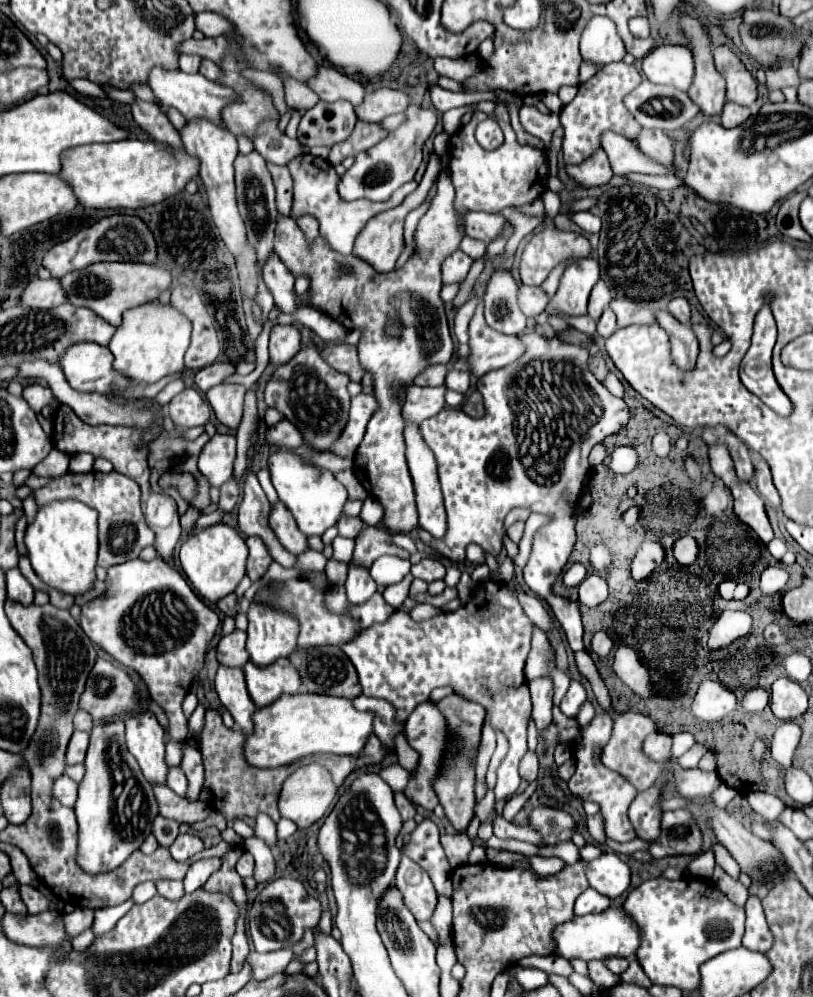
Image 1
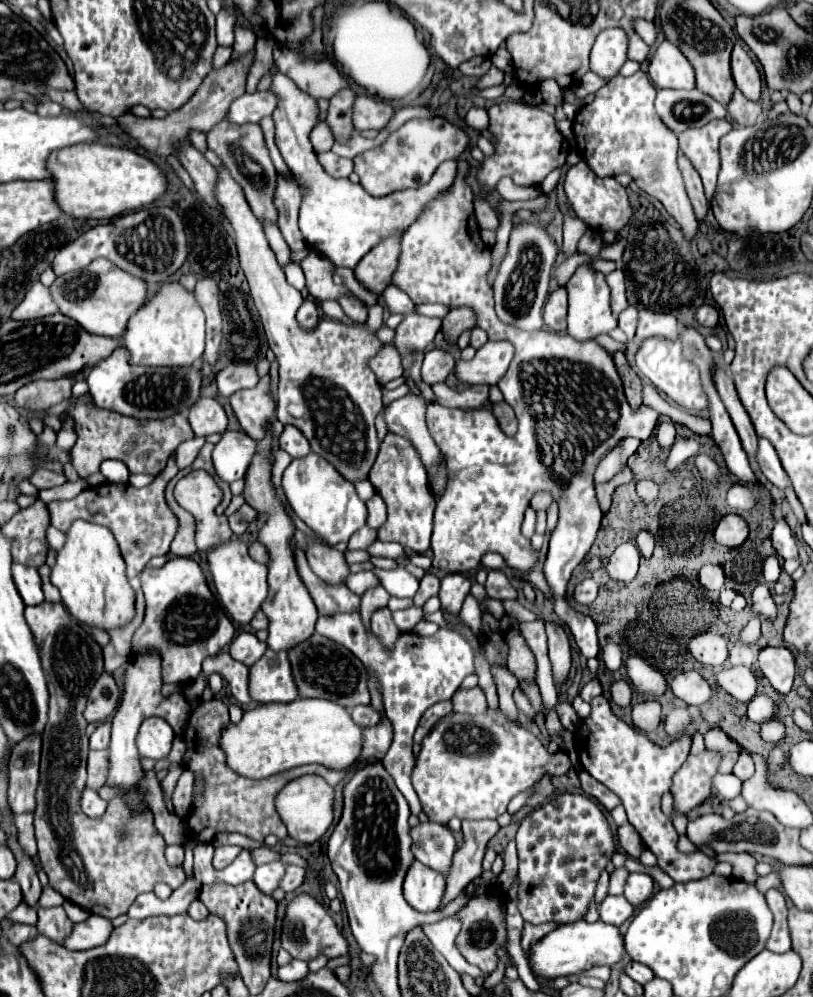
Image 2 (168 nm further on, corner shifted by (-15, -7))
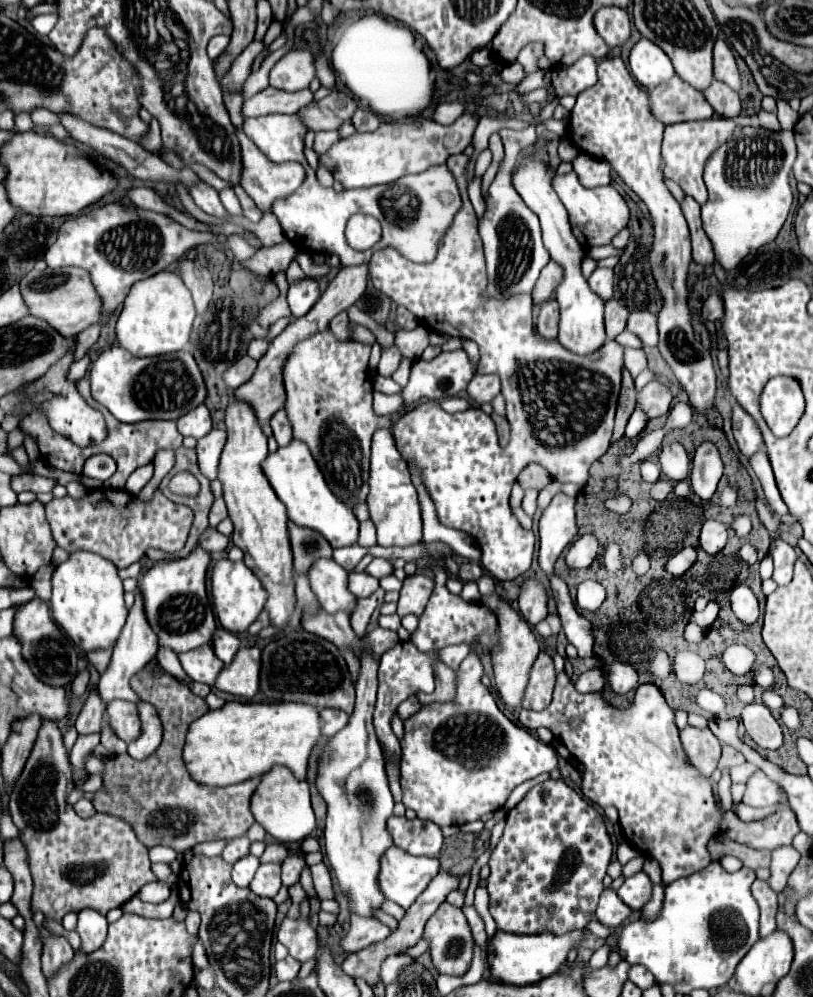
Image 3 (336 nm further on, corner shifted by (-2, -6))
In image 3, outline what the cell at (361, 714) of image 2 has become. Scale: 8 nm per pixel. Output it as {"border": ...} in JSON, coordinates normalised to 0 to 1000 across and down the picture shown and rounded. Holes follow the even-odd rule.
{"border":[[[395,711],[392,713],[392,719],[397,723],[397,729],[395,729],[395,735],[397,739],[407,739],[412,737],[417,731],[422,731],[429,723],[429,717],[424,717],[422,713],[417,711]]]}

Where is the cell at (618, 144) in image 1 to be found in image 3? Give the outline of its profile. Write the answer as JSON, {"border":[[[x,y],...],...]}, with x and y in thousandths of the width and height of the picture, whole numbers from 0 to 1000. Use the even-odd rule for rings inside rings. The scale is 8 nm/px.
{"border":[[[715,153],[705,161],[705,170],[707,170],[712,182],[724,190],[749,186],[749,182],[752,182],[752,178],[749,178],[752,165],[747,161],[742,161],[742,159],[732,159],[732,157],[720,155],[720,153]]]}

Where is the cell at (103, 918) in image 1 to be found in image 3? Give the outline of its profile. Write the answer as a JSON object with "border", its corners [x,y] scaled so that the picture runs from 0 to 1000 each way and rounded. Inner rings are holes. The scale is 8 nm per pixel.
{"border":[[[294,840],[294,842],[284,842],[282,846],[279,846],[279,850],[274,852],[274,862],[277,864],[282,864],[282,866],[289,866],[289,864],[294,864],[296,860],[301,860],[301,858],[306,858],[306,848],[309,848],[309,844],[304,842],[304,840]]]}

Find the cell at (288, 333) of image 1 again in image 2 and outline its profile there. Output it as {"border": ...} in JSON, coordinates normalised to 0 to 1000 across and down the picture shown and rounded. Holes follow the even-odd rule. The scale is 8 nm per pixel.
{"border":[[[376,301],[376,303],[369,307],[369,311],[367,311],[367,315],[364,315],[364,321],[367,321],[367,325],[369,325],[374,331],[386,331],[386,329],[391,327],[391,307],[389,307],[386,303]]]}

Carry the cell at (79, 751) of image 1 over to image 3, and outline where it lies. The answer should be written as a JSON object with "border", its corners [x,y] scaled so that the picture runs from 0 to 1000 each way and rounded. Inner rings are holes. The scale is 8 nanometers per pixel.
{"border":[[[112,691],[109,693],[109,699],[92,723],[92,731],[95,735],[100,737],[107,737],[107,735],[119,735],[124,733],[124,725],[127,725],[127,715],[129,715],[129,705],[124,703],[119,691]]]}

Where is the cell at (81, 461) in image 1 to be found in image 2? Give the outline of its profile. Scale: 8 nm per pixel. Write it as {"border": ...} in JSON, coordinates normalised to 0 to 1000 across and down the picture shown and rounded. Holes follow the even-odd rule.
{"border":[[[128,461],[123,465],[123,473],[133,483],[157,483],[160,477],[155,465],[148,461]]]}

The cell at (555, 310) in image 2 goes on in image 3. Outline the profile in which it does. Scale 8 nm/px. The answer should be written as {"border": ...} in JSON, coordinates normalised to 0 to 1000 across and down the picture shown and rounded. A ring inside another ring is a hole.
{"border":[[[675,300],[663,314],[661,320],[661,334],[668,340],[685,340],[685,326],[688,326],[688,306],[683,300]]]}

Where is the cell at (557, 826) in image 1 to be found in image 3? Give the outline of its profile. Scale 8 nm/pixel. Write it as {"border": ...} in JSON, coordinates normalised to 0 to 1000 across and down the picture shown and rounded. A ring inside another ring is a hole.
{"border":[[[673,781],[663,787],[658,787],[656,791],[651,791],[646,795],[646,799],[624,815],[624,825],[621,825],[621,834],[619,840],[614,844],[614,848],[609,850],[604,862],[601,862],[601,870],[604,870],[604,878],[599,882],[599,894],[601,894],[601,914],[611,926],[614,934],[624,934],[624,936],[646,936],[646,938],[661,938],[661,936],[680,936],[680,938],[695,938],[702,934],[715,934],[722,930],[722,926],[732,920],[732,910],[737,904],[737,898],[742,896],[742,880],[747,876],[747,868],[752,864],[752,856],[754,856],[754,848],[744,829],[742,819],[707,793],[702,791],[692,781]]]}

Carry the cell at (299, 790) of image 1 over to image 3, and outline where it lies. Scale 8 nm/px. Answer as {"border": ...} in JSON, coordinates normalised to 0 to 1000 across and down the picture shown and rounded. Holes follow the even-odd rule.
{"border":[[[336,767],[333,773],[328,773],[311,799],[309,799],[309,815],[314,823],[343,846],[363,846],[380,840],[380,836],[387,831],[387,815],[383,811],[380,801],[380,787],[378,783],[368,783],[353,773],[348,767]]]}

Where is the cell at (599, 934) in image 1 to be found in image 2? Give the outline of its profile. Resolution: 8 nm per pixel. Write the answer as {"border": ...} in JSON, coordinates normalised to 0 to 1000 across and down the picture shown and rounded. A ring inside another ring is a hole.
{"border":[[[713,923],[706,927],[686,929],[681,935],[669,939],[664,947],[657,947],[652,971],[659,979],[689,981],[689,979],[713,977],[718,973],[726,973],[726,969],[755,969],[758,965],[763,965],[763,961],[768,961],[768,957],[770,957],[770,951],[765,945],[763,931],[753,927],[743,927],[738,923],[731,927]]]}

